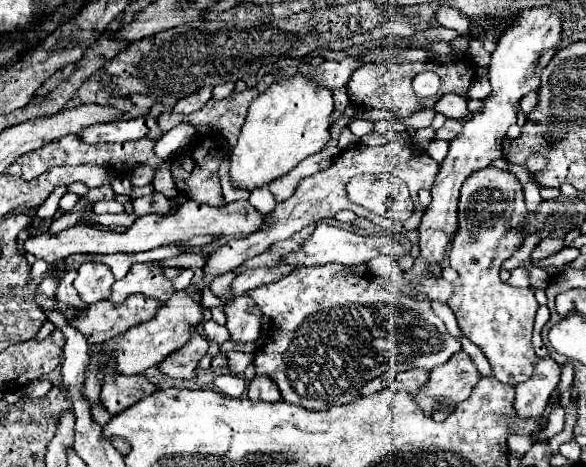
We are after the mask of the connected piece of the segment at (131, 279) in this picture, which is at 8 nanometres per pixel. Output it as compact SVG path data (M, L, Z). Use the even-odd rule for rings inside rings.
M151 262L151 264L133 264L127 276L113 284L111 300L123 302L129 294L135 292L165 302L171 298L175 290L173 290L173 282L163 274L163 266L159 262Z

